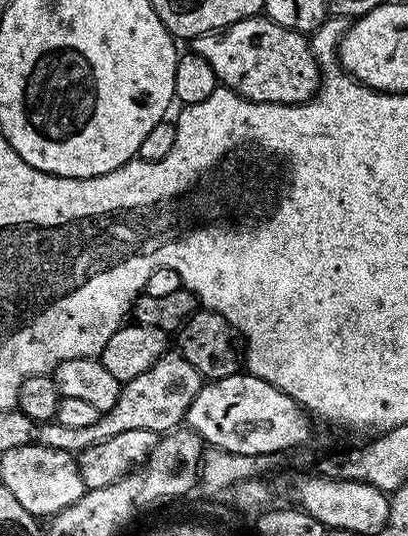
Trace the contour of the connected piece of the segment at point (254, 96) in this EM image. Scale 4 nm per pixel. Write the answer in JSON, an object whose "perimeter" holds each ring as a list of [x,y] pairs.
{"perimeter":[[[265,16],[245,18],[221,32],[196,36],[192,40],[192,50],[193,53],[204,56],[208,64],[212,64],[212,72],[216,72],[219,83],[225,89],[235,90],[242,98],[253,102],[298,106],[301,102],[309,102],[320,89],[320,67],[318,61],[314,59],[310,38],[303,31],[289,30],[271,22]]]}

